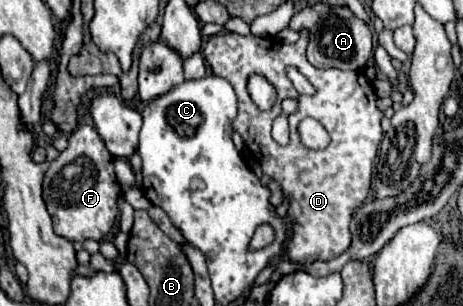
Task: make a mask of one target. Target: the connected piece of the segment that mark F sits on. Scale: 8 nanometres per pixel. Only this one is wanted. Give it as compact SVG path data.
M78 124L74 132L70 134L70 144L56 160L50 162L46 174L44 174L44 184L42 184L42 196L44 204L52 216L54 222L54 232L70 242L84 242L88 238L92 240L102 240L114 226L118 212L118 198L120 198L120 184L114 176L114 158L102 144L98 132L94 132L92 126L88 124Z

